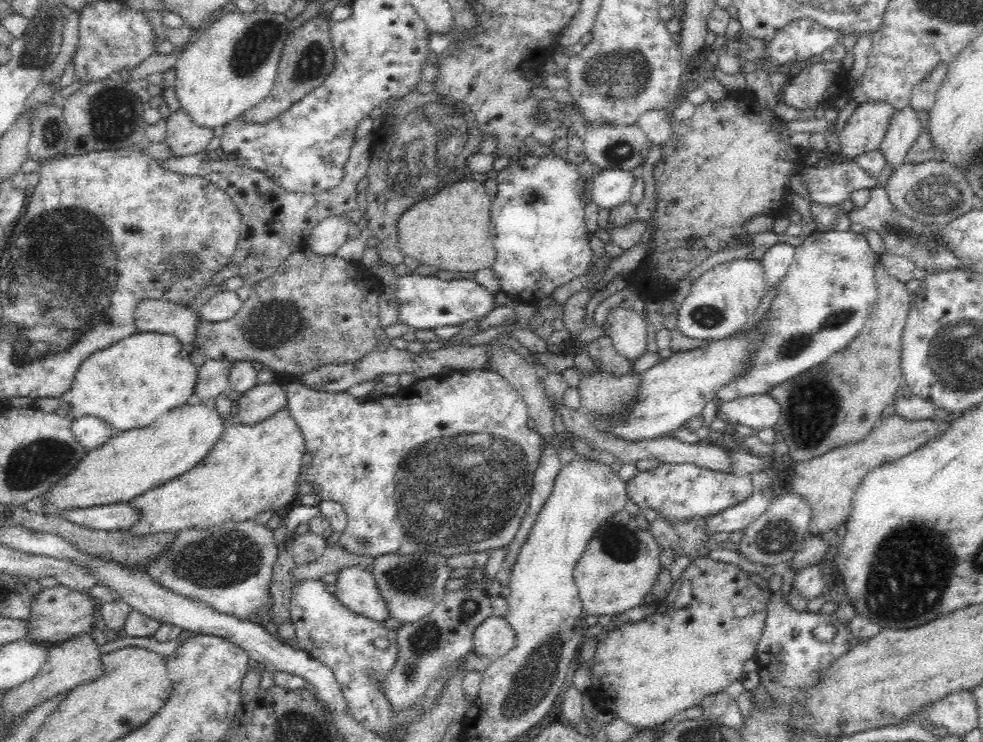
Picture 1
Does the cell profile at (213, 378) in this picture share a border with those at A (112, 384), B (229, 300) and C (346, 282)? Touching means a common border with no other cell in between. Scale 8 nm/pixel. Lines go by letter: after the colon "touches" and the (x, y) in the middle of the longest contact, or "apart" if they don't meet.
A: touches (195, 380)
B: apart
C: touches (219, 360)

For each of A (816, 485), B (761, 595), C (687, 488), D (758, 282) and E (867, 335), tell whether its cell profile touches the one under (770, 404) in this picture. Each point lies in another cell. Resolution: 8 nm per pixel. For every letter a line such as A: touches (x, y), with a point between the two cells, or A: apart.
A: apart
B: apart
C: apart
D: apart
E: touches (777, 404)

